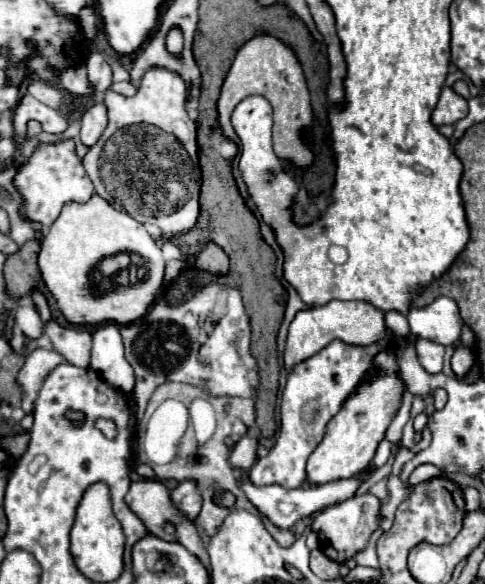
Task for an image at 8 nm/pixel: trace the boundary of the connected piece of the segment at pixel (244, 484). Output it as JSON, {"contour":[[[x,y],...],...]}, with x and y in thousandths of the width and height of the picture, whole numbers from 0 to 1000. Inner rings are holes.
{"contour":[[[755,813],[738,817],[738,820],[701,820],[701,824],[656,830],[656,834],[614,834],[614,837],[586,837],[577,830],[532,834],[520,824],[495,824],[495,837],[507,844],[507,851],[520,858],[520,865],[544,885],[553,885],[565,899],[590,906],[590,902],[602,902],[610,896],[610,889],[619,889],[627,882],[643,882],[647,875],[656,875],[656,872],[664,872],[672,865],[697,861],[697,858],[713,858],[718,851],[730,848],[730,841],[738,837],[738,830],[742,830],[746,820],[755,820]]]}

